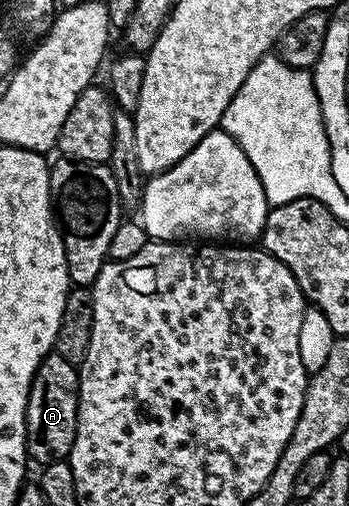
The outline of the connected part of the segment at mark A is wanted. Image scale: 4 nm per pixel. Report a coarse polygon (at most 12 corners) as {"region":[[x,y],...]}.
{"region":[[51,352],[26,405],[26,453],[70,457],[79,367]]}

